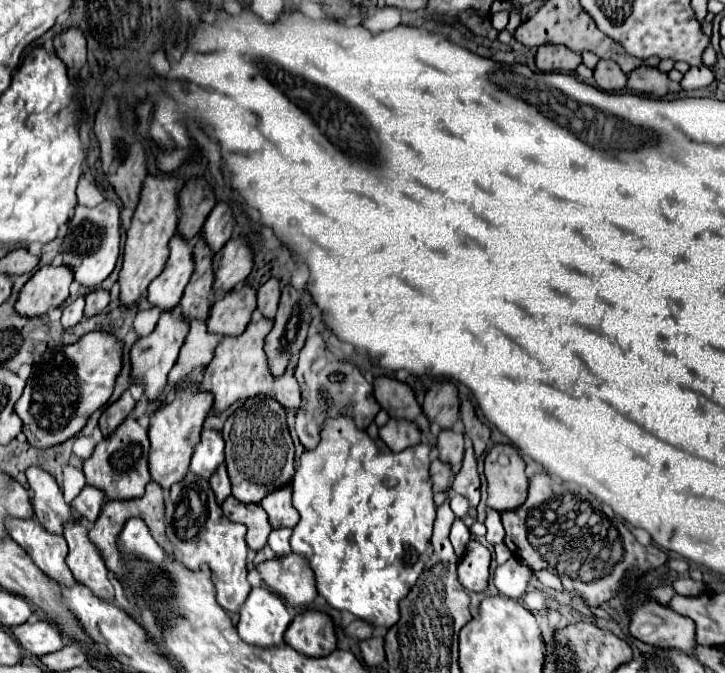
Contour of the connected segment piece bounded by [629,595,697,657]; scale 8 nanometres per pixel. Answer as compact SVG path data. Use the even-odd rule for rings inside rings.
M639 595L637 603L633 605L629 625L631 635L643 643L663 649L677 649L695 657L695 623L655 601L643 603L643 597L645 595Z

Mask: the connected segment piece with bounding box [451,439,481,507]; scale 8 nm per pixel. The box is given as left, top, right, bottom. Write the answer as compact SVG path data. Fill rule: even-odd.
M467 439L465 441L465 459L463 459L463 467L461 471L455 475L453 485L451 485L453 493L463 495L465 499L469 499L471 507L479 505L479 473L477 473L477 459L473 455L473 445Z

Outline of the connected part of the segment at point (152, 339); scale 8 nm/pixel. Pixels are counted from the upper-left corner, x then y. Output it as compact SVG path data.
M165 311L159 317L155 329L147 337L137 339L135 345L131 347L131 351L129 351L129 357L131 357L131 381L141 383L145 387L145 395L147 395L147 399L151 403L161 397L161 393L163 393L163 389L167 385L167 373L175 365L175 361L179 357L179 349L181 349L185 337L187 337L187 333L189 333L189 323L179 313Z

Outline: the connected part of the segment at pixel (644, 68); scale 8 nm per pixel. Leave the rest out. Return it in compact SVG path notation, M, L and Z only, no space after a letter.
M641 65L637 69L633 69L633 73L629 73L629 81L627 87L635 93L647 93L647 95L655 95L655 97L665 97L669 93L669 77L667 73L659 71L657 67L649 67L649 65Z

